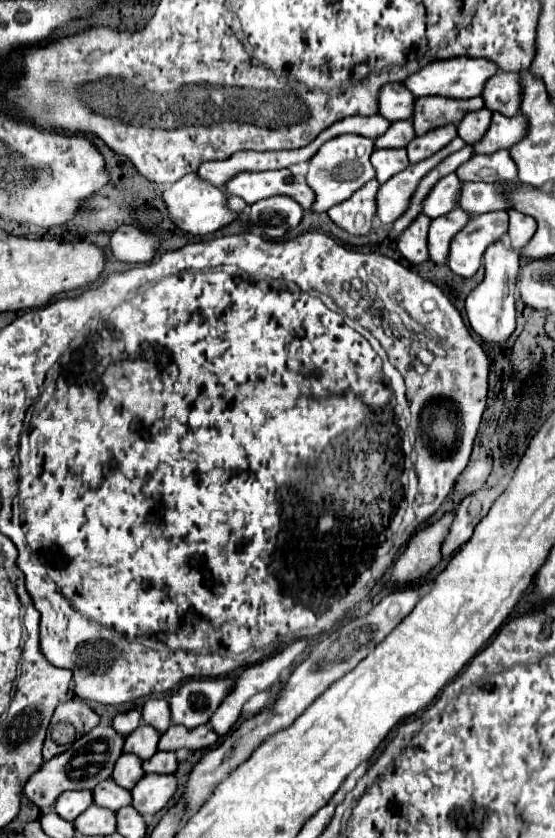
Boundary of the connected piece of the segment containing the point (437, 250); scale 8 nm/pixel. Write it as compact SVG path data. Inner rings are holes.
M452 209L452 213L446 213L444 217L436 217L430 223L428 231L428 253L434 263L444 263L448 257L448 245L452 237L466 225L470 215L462 209Z

